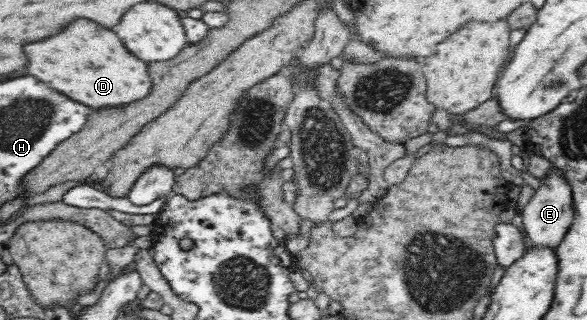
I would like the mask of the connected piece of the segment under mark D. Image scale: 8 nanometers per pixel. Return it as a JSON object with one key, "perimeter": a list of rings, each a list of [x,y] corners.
{"perimeter":[[[77,20],[77,24],[69,24],[57,36],[27,44],[25,54],[29,56],[27,74],[94,110],[135,103],[147,96],[152,87],[148,63],[131,54],[115,32],[91,20]]]}

